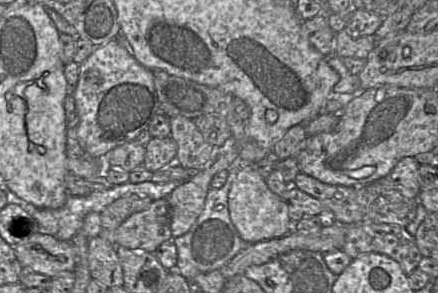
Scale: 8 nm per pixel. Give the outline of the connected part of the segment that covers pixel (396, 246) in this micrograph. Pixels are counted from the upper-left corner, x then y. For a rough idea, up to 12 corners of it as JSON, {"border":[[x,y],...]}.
{"border":[[348,224],[351,259],[386,255],[407,276],[422,259],[415,237],[389,224]]}

